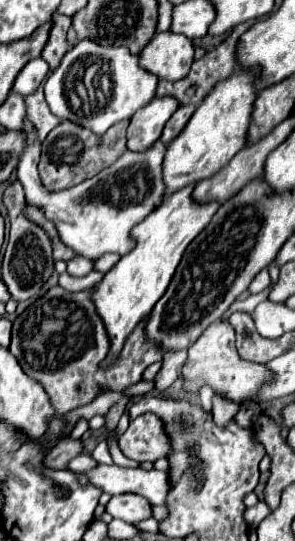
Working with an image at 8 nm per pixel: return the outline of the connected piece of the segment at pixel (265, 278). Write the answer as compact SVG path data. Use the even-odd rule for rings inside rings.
M265 268L255 276L255 278L248 287L248 291L251 294L257 294L253 293L253 289L259 291L266 288L269 284L270 284L270 275L268 268Z

